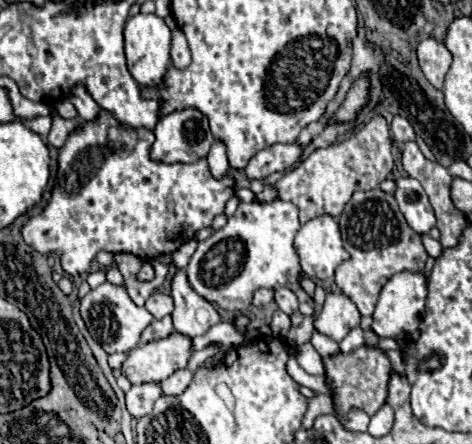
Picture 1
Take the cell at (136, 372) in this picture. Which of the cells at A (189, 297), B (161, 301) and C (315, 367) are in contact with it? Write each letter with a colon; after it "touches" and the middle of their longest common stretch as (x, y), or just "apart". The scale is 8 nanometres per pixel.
A: touches (184, 334)
B: apart
C: apart

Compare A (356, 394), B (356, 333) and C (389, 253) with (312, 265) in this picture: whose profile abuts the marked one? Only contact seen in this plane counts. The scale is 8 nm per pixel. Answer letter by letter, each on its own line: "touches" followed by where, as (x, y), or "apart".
A: apart
B: apart
C: touches (343, 247)

